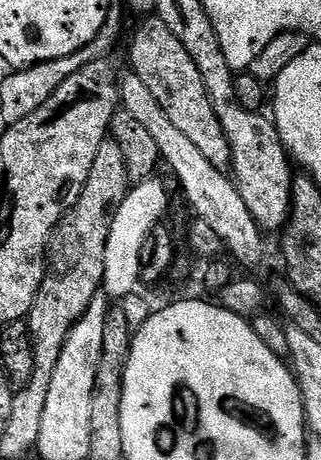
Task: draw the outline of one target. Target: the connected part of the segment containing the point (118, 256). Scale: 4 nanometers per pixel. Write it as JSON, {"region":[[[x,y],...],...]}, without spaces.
{"region":[[[159,177],[135,183],[113,217],[104,252],[103,293],[112,300],[121,300],[135,293],[140,286],[140,255],[152,228],[161,225],[168,210],[168,190]]]}

